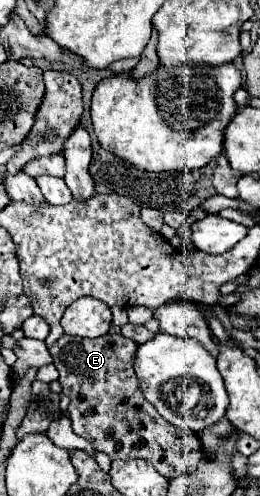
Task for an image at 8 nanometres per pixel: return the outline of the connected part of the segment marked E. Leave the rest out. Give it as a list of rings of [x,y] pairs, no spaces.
[[[64,334],[52,348],[50,354],[54,358],[54,366],[60,372],[58,382],[62,384],[62,392],[70,398],[70,420],[72,428],[78,436],[86,438],[94,450],[106,452],[112,460],[122,460],[122,458],[144,458],[154,464],[154,468],[166,476],[166,478],[176,478],[182,474],[190,474],[198,468],[200,460],[204,458],[204,448],[196,432],[184,430],[180,426],[174,426],[172,422],[164,420],[150,402],[142,398],[142,392],[138,388],[138,380],[134,374],[134,368],[130,366],[130,356],[136,350],[136,342],[130,338],[124,338],[122,334],[104,334],[94,340],[78,338],[78,336],[68,336]]]

